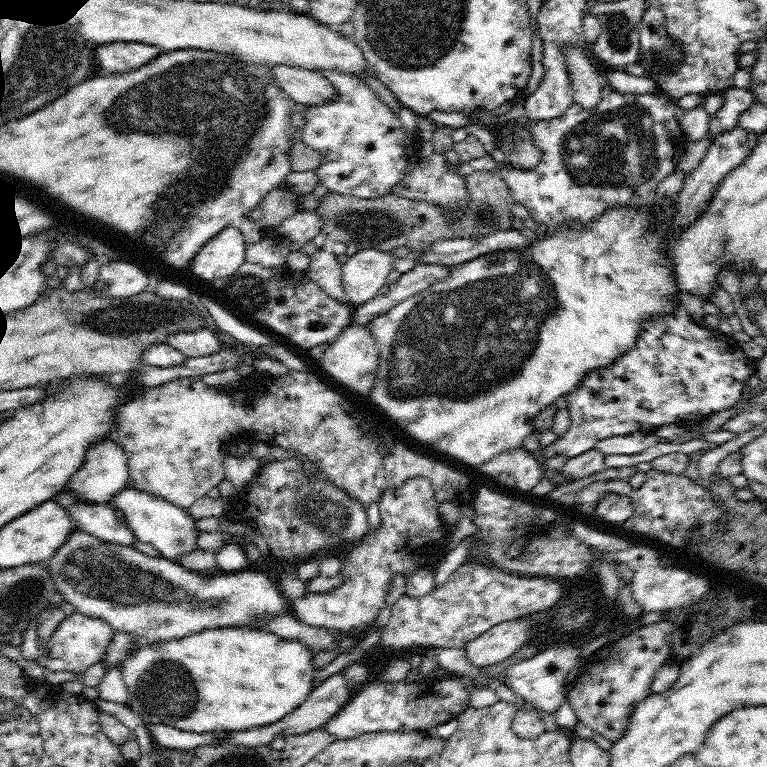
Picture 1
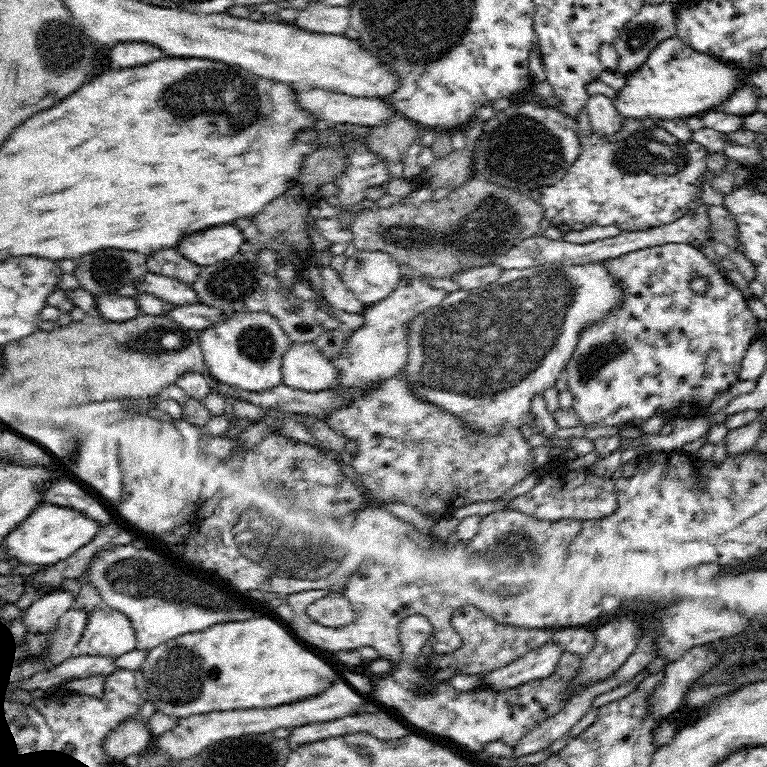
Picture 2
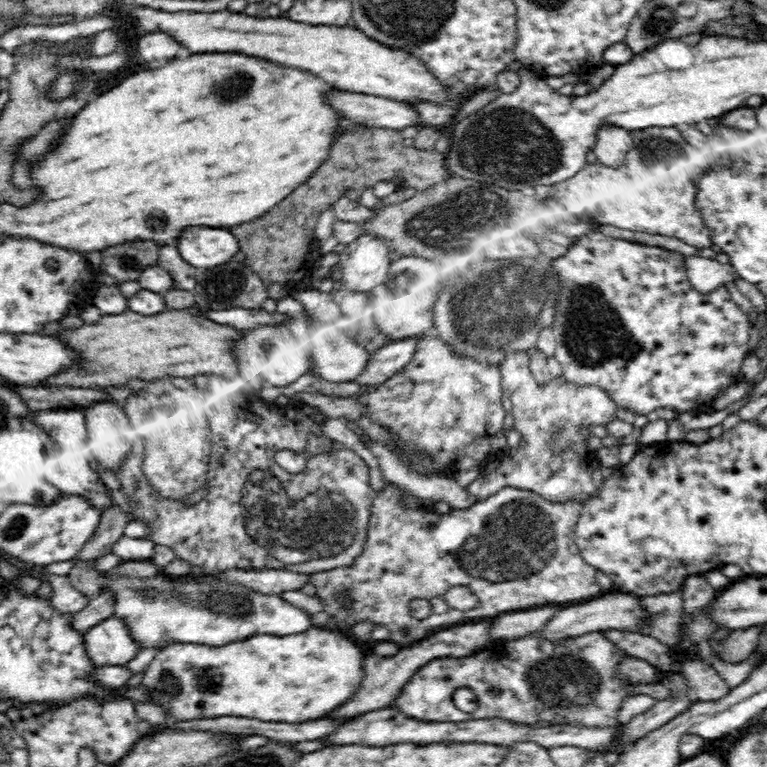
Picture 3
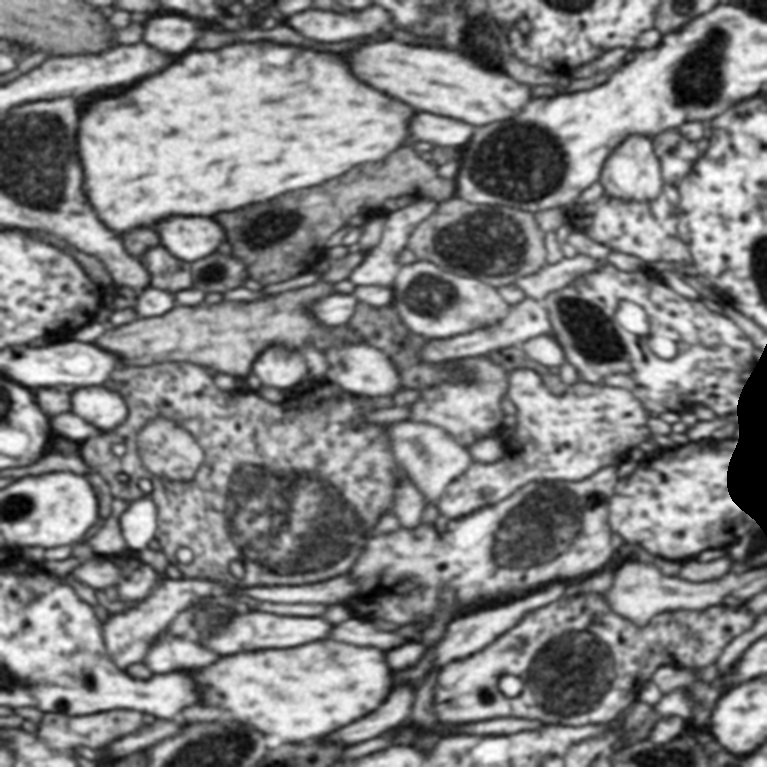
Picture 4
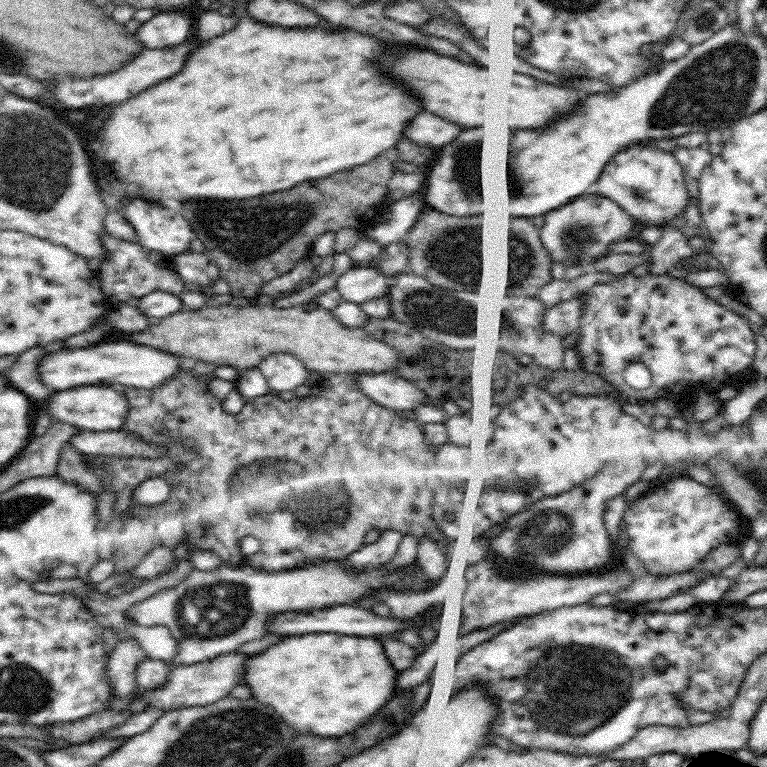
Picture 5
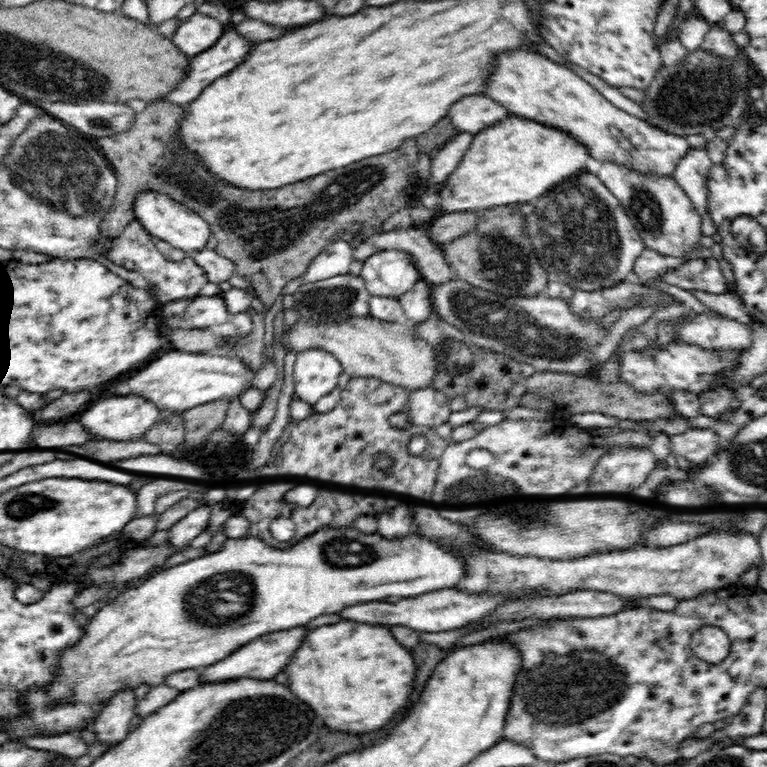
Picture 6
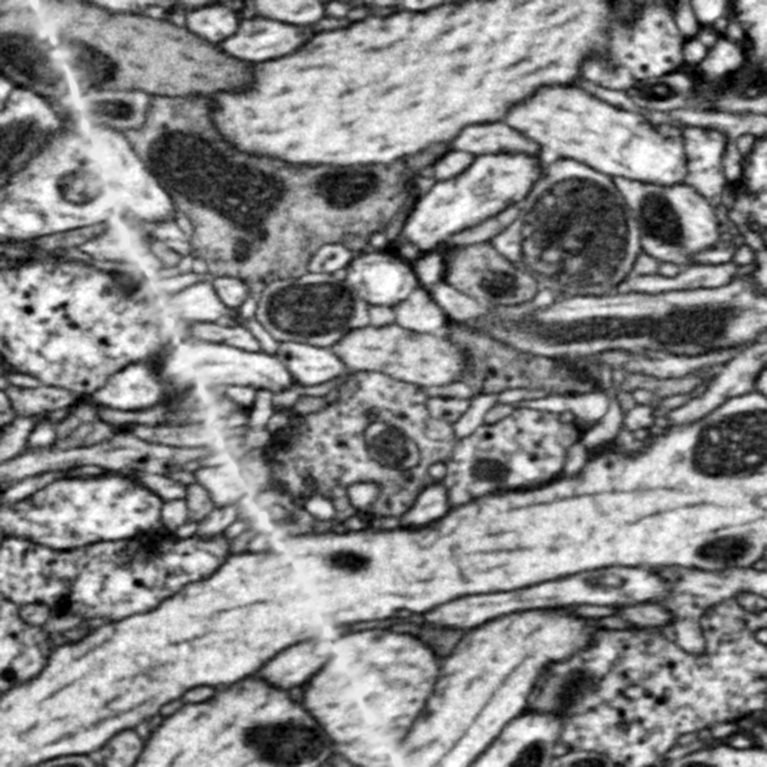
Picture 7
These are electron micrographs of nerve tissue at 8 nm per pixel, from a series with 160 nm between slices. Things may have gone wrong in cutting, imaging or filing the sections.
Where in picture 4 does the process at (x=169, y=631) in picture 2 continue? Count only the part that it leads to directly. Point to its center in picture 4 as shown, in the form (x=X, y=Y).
(x=252, y=631)

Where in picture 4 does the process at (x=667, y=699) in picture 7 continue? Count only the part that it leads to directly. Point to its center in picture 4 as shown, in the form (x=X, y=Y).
(x=576, y=664)

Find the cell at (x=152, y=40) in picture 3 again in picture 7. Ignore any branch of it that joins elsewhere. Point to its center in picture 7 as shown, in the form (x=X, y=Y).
(x=215, y=24)

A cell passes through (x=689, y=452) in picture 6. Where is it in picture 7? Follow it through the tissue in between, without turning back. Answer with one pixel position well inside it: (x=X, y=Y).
(x=738, y=378)

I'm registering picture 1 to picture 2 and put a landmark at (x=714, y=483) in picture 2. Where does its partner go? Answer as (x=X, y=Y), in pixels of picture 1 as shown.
(x=734, y=483)

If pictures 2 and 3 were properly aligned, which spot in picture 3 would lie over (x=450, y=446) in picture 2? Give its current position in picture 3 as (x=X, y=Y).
(x=447, y=417)

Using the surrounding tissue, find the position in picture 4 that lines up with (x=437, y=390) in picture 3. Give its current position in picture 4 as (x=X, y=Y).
(x=444, y=397)

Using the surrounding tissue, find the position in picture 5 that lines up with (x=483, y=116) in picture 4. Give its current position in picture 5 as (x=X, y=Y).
(x=454, y=110)

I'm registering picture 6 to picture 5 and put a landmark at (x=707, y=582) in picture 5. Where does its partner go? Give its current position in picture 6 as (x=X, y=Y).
(x=709, y=569)

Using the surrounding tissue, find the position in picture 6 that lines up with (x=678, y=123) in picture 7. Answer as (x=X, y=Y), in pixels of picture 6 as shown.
(x=674, y=133)

